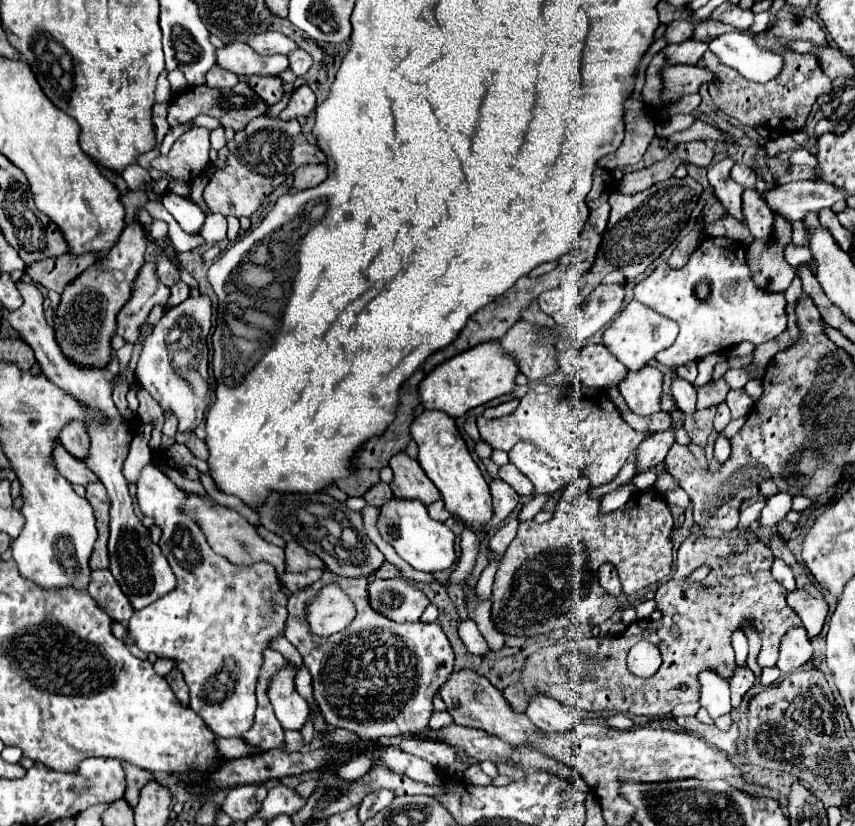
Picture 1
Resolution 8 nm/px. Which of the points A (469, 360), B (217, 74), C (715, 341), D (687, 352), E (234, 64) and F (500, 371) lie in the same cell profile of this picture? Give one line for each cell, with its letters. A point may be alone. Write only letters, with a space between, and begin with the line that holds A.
A F
B
C D
E

